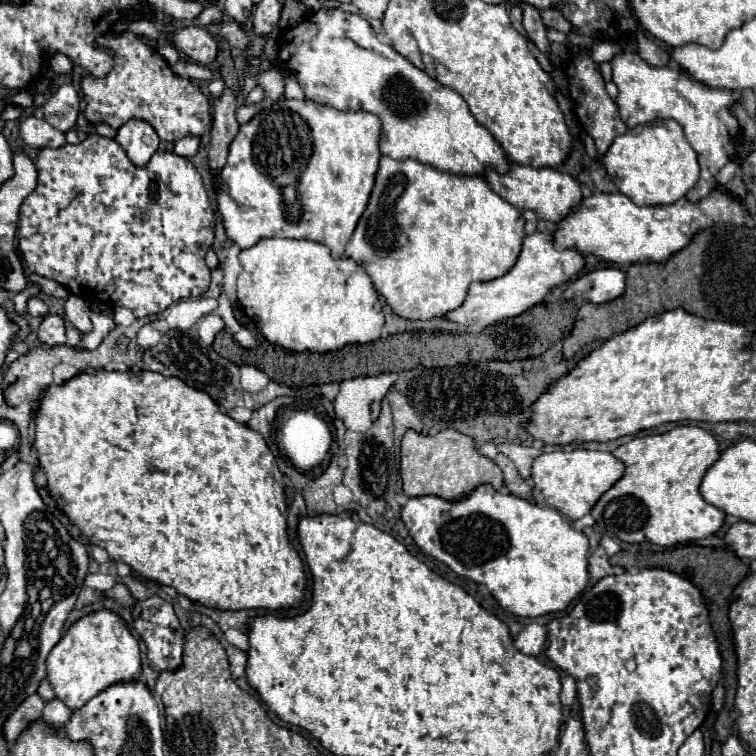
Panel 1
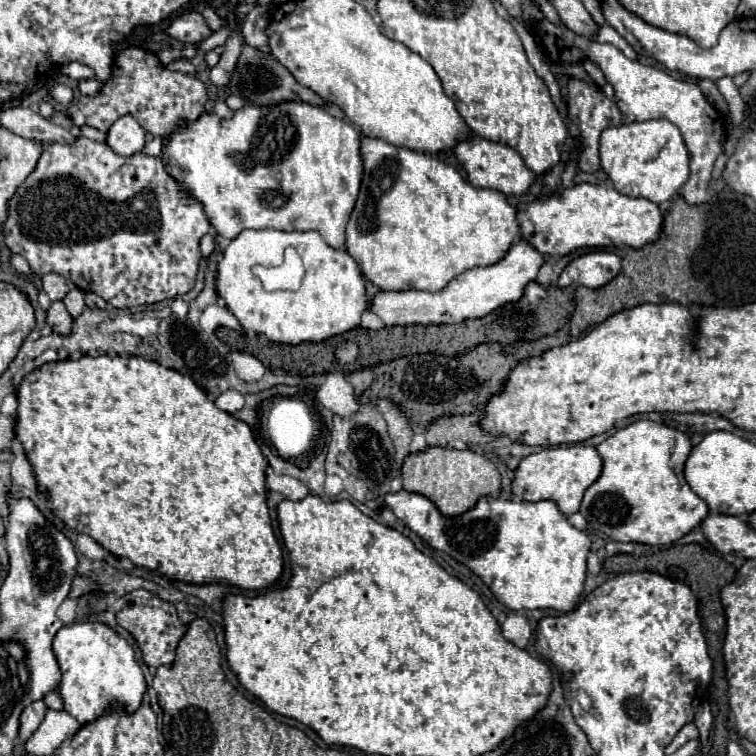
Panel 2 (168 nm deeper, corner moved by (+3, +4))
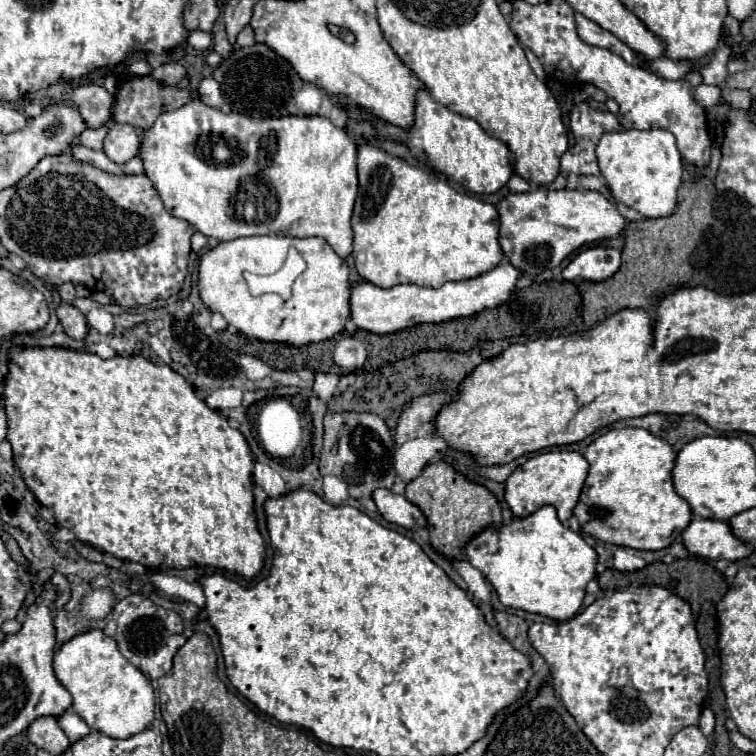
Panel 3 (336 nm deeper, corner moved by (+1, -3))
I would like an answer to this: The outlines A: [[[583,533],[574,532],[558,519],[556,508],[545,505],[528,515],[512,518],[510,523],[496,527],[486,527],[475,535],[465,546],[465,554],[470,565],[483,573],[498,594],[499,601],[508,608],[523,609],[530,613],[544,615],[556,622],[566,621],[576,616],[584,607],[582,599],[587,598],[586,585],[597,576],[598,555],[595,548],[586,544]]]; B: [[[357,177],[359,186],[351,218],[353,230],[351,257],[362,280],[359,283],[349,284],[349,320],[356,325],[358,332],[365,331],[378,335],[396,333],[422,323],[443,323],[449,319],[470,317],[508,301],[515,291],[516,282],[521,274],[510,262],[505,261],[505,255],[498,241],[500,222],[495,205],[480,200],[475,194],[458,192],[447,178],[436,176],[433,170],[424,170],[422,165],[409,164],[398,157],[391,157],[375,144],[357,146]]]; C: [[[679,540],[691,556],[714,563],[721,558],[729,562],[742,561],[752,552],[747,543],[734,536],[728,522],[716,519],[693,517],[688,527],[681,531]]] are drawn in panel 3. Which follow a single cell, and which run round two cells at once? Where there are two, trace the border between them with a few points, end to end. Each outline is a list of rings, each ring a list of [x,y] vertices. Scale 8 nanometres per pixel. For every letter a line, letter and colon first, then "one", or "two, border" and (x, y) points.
A: one
B: two, border (504, 260), (477, 276), (448, 280), (439, 287), (402, 283), (384, 288), (362, 280)
C: one

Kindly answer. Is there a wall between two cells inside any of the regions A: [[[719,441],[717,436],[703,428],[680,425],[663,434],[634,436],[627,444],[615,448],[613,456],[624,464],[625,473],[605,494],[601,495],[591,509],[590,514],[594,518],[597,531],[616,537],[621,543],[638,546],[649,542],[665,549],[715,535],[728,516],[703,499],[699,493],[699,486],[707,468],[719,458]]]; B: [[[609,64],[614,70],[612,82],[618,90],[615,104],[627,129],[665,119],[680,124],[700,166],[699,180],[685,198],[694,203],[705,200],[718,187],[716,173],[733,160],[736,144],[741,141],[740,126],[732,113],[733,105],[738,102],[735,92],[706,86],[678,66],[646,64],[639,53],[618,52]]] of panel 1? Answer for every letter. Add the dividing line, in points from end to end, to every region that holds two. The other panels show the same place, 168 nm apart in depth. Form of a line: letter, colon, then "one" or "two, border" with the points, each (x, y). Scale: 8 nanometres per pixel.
A: one
B: one

